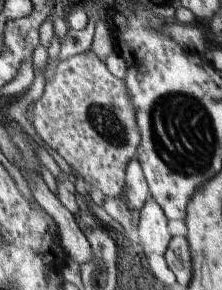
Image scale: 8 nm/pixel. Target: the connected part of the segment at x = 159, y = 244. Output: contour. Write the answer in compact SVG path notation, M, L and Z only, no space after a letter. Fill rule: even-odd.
M152 197L140 209L138 227L135 237L145 254L164 255L171 241L171 233L167 228L168 217L163 208Z

